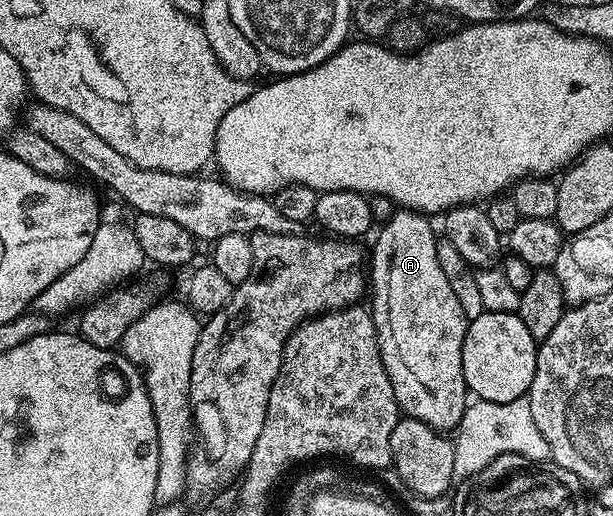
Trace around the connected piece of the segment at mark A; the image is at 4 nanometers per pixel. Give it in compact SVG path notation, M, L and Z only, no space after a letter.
M396 209L394 214L387 222L378 227L374 235L375 247L369 250L369 298L371 294L371 303L369 309L371 319L377 332L377 344L381 352L381 360L385 364L385 372L389 376L389 384L393 384L393 396L397 400L400 411L406 417L416 418L425 424L429 424L433 429L440 432L451 432L458 427L460 420L463 419L463 413L466 412L469 405L469 391L465 382L465 376L462 374L462 342L465 340L468 319L465 312L461 312L461 304L457 300L453 288L449 284L445 272L441 272L441 264L437 261L437 230L431 227L432 219L426 214L421 214L417 210Z

